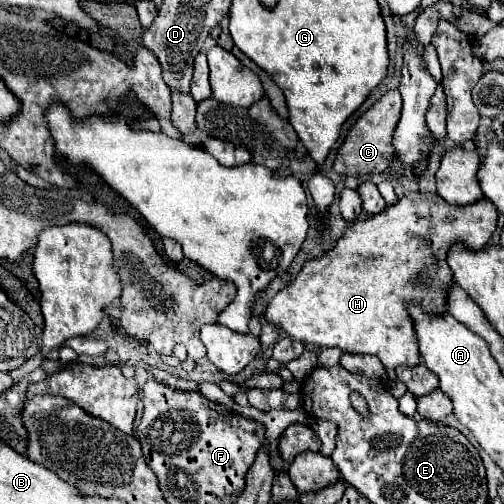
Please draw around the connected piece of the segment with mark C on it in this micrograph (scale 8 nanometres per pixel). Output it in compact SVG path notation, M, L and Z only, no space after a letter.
M398 90L386 92L348 132L344 144L338 150L334 170L344 176L366 176L366 174L384 174L390 166L390 160L394 156L392 136L394 128L400 120L402 110L402 96Z

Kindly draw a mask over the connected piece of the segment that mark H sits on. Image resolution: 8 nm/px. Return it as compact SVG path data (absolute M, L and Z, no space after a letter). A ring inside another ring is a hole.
M408 192L402 200L398 200L394 206L388 206L384 212L352 224L336 242L334 250L316 260L308 260L296 280L272 298L266 308L266 320L280 326L290 334L290 338L300 342L322 348L336 346L350 354L374 354L382 360L384 368L420 364L422 360L418 338L406 304L416 302L430 316L446 314L446 298L454 282L446 264L450 248L460 242L470 250L482 250L496 230L496 218L496 206L486 198L470 206L450 206L438 194ZM418 240L420 252L432 252L436 262L418 262Z

